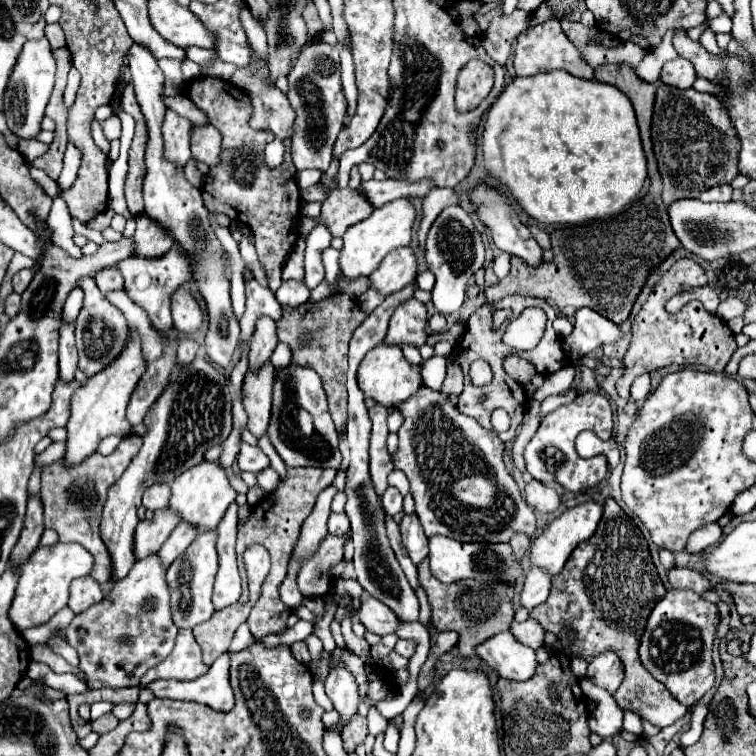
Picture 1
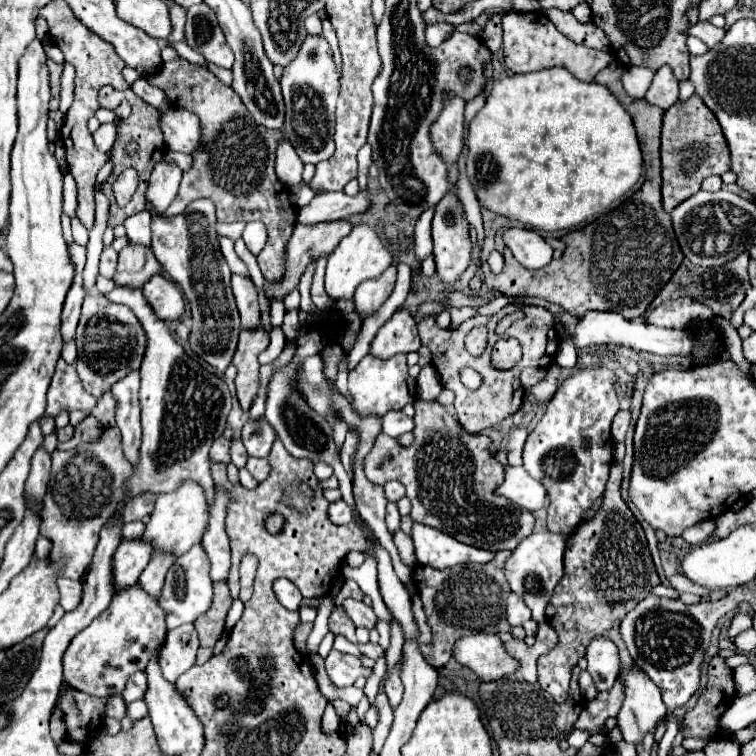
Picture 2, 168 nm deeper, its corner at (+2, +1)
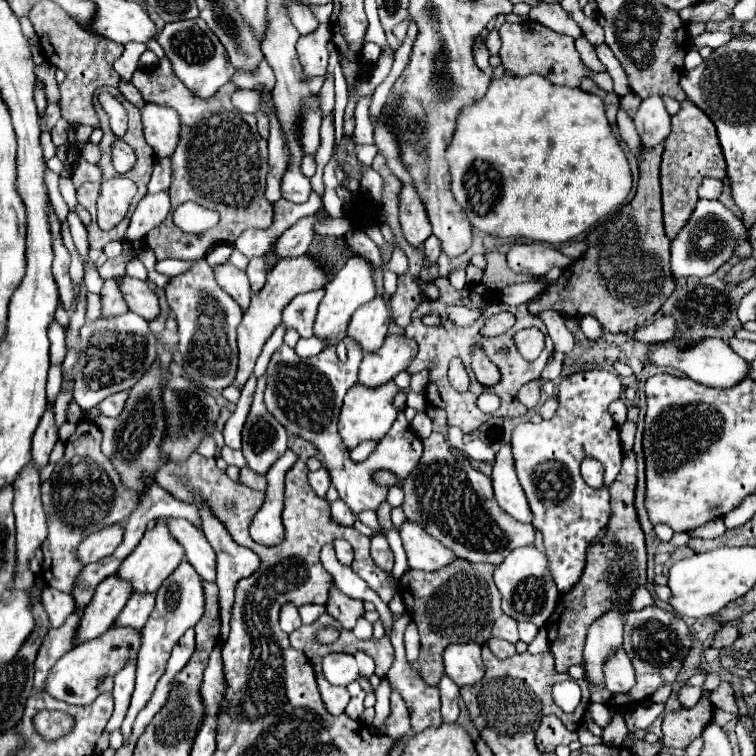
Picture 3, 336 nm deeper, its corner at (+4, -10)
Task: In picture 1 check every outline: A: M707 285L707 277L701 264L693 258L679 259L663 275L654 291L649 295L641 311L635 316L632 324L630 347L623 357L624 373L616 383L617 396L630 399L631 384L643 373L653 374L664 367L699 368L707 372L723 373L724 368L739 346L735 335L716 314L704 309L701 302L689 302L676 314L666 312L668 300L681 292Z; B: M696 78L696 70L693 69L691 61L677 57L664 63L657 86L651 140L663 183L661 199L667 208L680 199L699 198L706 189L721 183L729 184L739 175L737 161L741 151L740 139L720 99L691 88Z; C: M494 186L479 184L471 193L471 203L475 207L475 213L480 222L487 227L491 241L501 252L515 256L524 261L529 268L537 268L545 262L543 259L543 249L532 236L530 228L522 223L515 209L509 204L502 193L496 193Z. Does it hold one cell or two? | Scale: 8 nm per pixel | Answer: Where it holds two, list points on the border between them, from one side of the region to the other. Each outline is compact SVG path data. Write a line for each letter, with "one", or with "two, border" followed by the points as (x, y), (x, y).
A: one
B: two, border (658, 85), (679, 88), (681, 90), (691, 88)
C: one

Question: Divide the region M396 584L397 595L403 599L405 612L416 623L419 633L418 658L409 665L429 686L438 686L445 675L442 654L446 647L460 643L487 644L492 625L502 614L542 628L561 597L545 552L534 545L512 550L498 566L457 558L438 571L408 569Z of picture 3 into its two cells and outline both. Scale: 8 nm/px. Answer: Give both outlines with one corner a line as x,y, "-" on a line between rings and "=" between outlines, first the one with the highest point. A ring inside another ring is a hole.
536,546
519,547
512,550
500,565
495,566
493,572
494,583
501,594
501,609
503,614
508,617
520,621
527,621
542,628
548,622
548,618
558,604
560,593
557,591
556,583
549,569
548,558
545,552
539,551
=
457,558
438,571
408,569
396,581
397,595
403,599
405,612
419,633
418,658
409,662
413,671
429,686
438,686
444,676
442,654
451,644
477,643
484,645
491,639
492,625
503,614
501,594
493,579
495,566

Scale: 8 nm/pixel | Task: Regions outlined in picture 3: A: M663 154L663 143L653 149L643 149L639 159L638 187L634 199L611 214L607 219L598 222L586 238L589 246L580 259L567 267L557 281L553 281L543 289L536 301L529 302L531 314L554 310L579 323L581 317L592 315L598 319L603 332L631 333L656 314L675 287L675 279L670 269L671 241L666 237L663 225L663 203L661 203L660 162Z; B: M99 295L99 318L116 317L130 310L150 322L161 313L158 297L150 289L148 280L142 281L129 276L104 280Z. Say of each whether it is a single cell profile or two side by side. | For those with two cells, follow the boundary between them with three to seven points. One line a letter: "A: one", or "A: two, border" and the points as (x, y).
A: one
B: two, border (119, 278), (119, 291), (129, 309)

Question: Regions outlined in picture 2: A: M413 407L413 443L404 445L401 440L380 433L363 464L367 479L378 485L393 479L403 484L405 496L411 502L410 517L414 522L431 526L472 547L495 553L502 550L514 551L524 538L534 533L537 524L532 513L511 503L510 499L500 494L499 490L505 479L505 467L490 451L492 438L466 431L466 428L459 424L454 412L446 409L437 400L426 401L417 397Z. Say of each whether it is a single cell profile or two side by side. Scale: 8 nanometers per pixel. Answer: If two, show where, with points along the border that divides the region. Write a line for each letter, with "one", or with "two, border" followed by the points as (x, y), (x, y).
A: one

